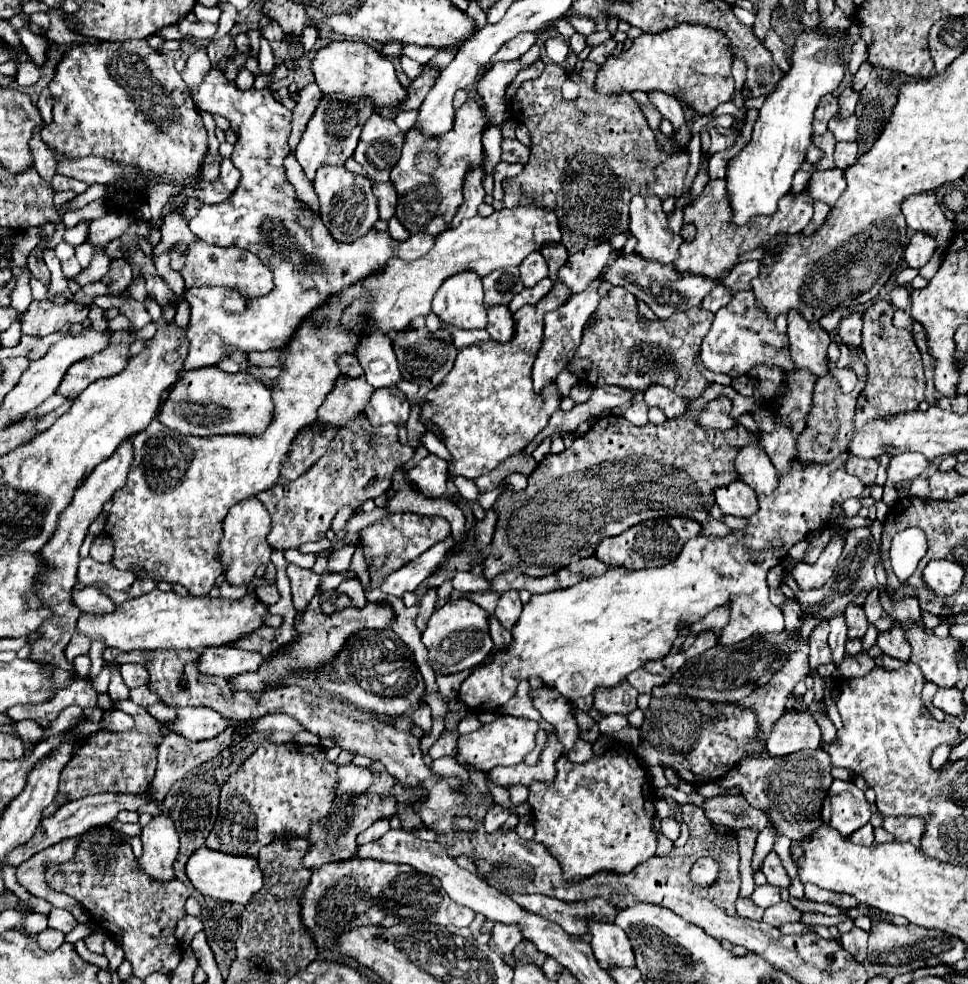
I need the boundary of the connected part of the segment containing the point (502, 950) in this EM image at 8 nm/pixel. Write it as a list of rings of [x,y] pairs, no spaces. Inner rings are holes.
[[[495,923],[493,931],[491,931],[491,945],[495,947],[493,951],[503,955],[511,955],[515,945],[523,941],[521,931],[517,929],[517,925],[505,925],[505,923]]]

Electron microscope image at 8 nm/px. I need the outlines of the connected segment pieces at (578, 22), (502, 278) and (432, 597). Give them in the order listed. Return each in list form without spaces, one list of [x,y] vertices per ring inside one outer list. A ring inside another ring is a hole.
[[[567,15],[565,17],[567,19],[567,23],[571,23],[573,27],[575,27],[575,31],[577,33],[581,33],[581,35],[591,35],[593,31],[595,31],[595,23],[593,23],[593,19],[589,19],[589,17],[579,17],[579,15]]]
[[[497,269],[483,277],[485,291],[485,307],[493,305],[509,305],[509,301],[523,291],[523,283],[519,279],[519,269]]]
[[[430,589],[420,603],[419,612],[416,618],[416,626],[420,633],[426,629],[426,625],[435,610],[435,603],[438,599],[436,589]]]

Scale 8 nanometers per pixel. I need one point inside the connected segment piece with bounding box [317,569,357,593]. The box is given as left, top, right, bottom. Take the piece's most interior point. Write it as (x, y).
(329, 581)

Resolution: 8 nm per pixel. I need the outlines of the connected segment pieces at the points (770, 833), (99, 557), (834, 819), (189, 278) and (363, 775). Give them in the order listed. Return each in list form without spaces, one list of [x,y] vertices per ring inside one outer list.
[[[769,823],[757,837],[757,847],[755,847],[755,855],[753,855],[753,871],[757,871],[763,863],[763,859],[773,851],[773,843],[775,843],[775,835],[777,831],[773,829],[773,825]]]
[[[107,536],[97,537],[91,548],[89,555],[98,562],[108,563],[112,561],[114,547],[111,539]]]
[[[835,779],[821,807],[821,821],[849,837],[859,827],[869,823],[869,819],[871,805],[867,803],[865,793],[851,781]]]
[[[195,241],[189,245],[185,253],[185,265],[181,269],[181,277],[187,287],[205,287],[205,285],[221,285],[229,289],[237,289],[245,297],[261,297],[273,289],[273,271],[263,265],[251,251],[245,251],[237,245],[231,247],[213,247],[205,241]]]
[[[341,765],[339,767],[339,787],[335,791],[335,795],[341,793],[363,793],[371,787],[373,783],[373,773],[369,771],[369,767],[361,767],[361,765]]]

